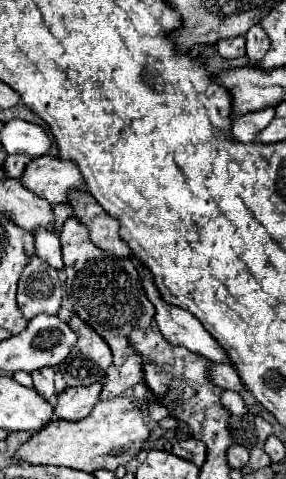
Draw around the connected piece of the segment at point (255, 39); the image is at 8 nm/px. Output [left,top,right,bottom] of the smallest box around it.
[246,24,270,60]

